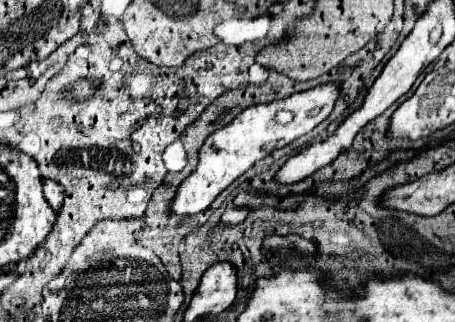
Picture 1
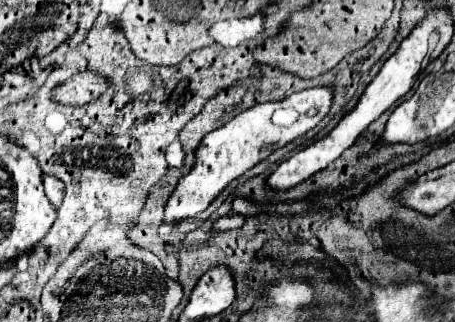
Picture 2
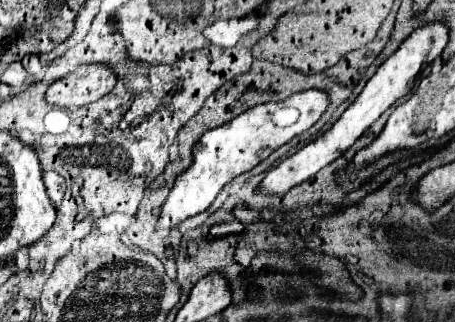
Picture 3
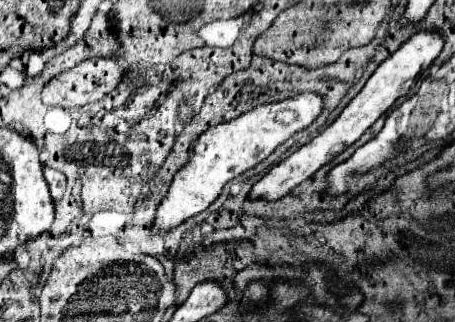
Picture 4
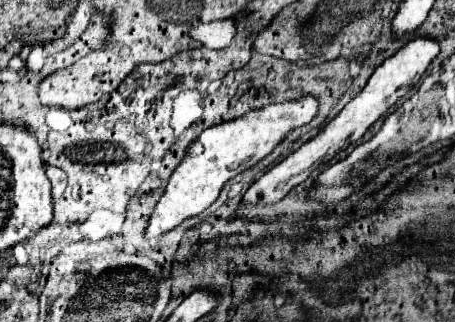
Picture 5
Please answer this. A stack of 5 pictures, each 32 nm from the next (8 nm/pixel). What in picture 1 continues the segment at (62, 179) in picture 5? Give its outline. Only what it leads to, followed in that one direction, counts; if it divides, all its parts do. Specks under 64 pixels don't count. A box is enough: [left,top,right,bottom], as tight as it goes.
[44,180,64,212]

